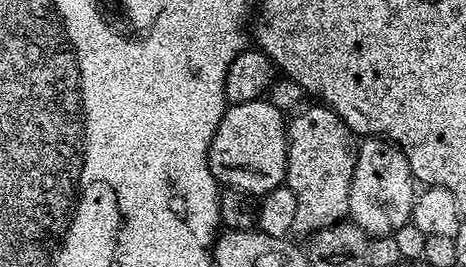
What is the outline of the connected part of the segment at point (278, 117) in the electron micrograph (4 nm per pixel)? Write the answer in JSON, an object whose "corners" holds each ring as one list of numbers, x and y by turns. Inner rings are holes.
{"corners":[[267,99,229,105,209,144,209,166,222,186,241,189,250,195,264,195,285,185,285,164,289,158,287,117]]}

